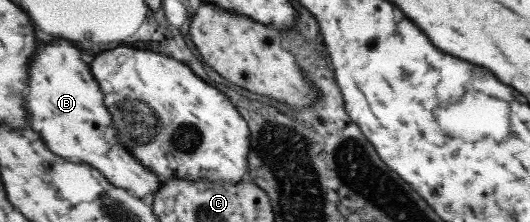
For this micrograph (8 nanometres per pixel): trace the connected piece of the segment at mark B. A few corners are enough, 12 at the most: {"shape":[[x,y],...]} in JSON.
{"shape":[[69,40],[33,56],[29,124],[53,152],[151,200],[120,138]]}

